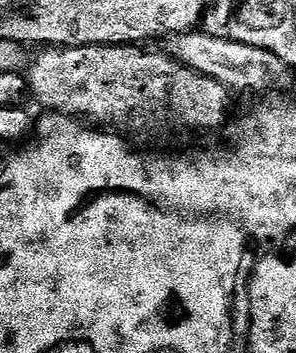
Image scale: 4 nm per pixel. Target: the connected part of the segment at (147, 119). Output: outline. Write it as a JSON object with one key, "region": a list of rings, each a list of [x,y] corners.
{"region":[[[118,44],[118,45],[89,45],[86,48],[56,48],[53,46],[47,47],[34,61],[25,69],[24,75],[28,85],[29,95],[32,100],[38,104],[43,104],[43,109],[57,110],[63,114],[69,114],[75,118],[85,118],[91,125],[101,126],[106,130],[113,130],[119,134],[130,134],[126,132],[142,132],[145,128],[154,128],[157,124],[174,123],[178,128],[191,128],[194,132],[206,132],[209,128],[218,128],[226,120],[226,115],[230,112],[230,96],[231,89],[226,85],[216,82],[212,78],[208,78],[204,74],[200,74],[196,70],[192,70],[188,66],[184,66],[178,60],[173,60],[171,56],[166,55],[165,51],[145,52],[145,47],[135,46],[133,44]]]}

